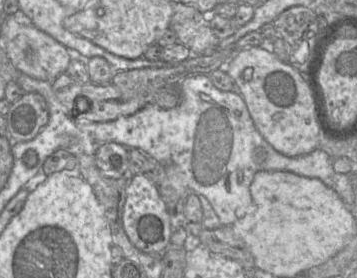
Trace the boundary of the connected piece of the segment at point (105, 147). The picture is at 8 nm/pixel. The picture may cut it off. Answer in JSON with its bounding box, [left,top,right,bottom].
[94,142,134,180]

